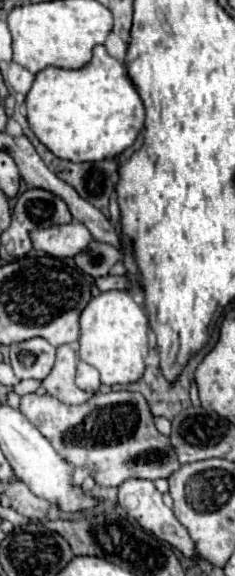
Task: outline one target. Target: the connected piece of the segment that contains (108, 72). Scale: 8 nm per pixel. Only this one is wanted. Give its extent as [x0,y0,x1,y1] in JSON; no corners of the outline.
[26,45,144,161]

